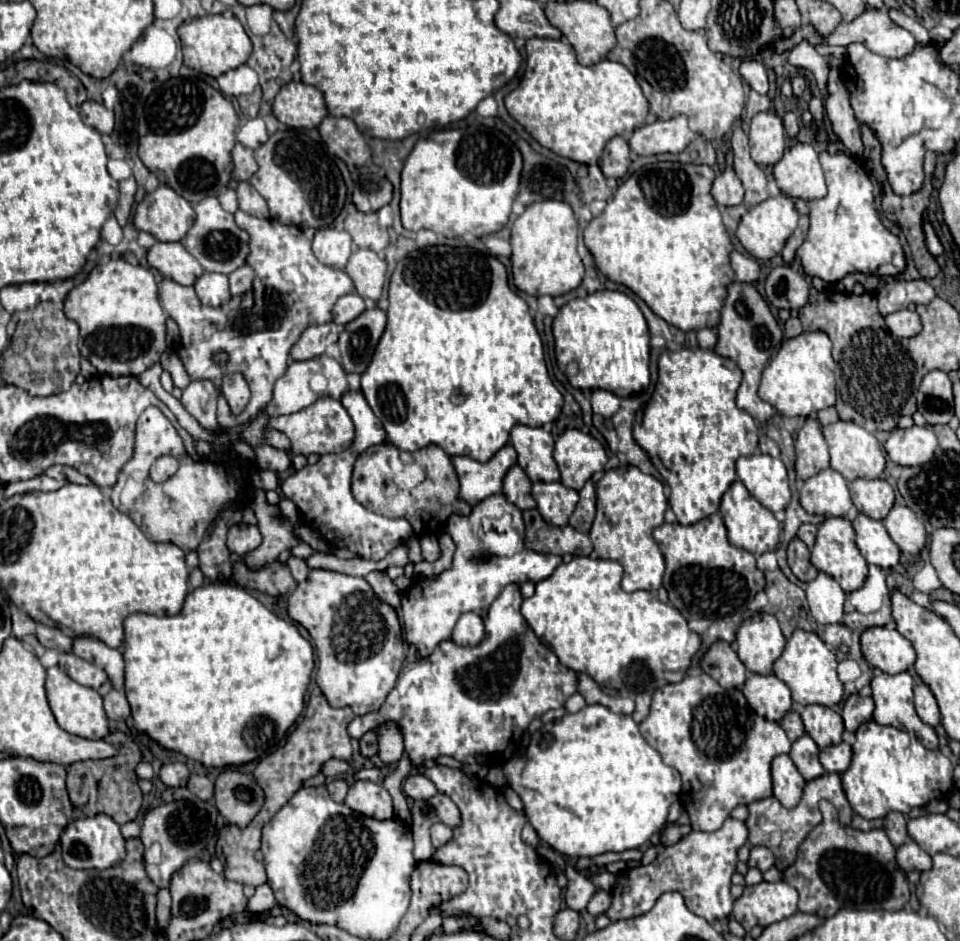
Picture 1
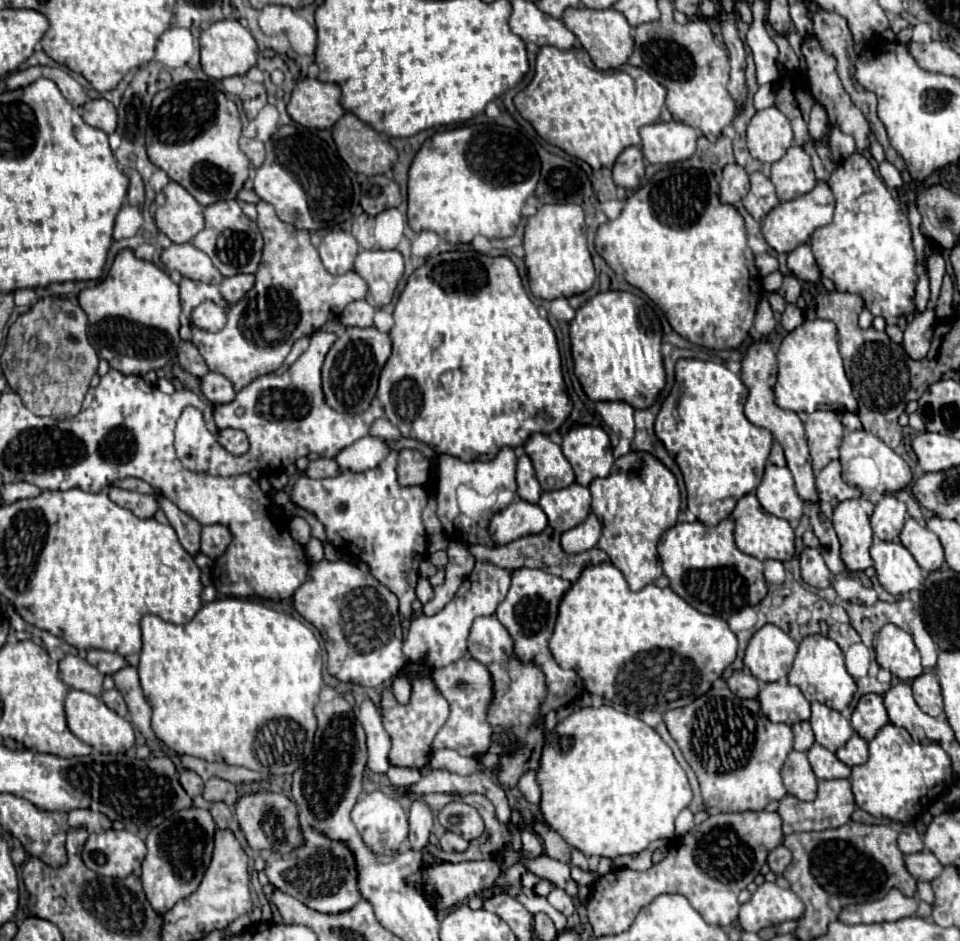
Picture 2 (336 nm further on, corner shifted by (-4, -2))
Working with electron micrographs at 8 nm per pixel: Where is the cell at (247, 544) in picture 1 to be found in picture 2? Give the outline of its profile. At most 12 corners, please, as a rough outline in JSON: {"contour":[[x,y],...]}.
{"contour":[[224,525],[202,529],[200,551],[218,559],[232,543],[232,533]]}

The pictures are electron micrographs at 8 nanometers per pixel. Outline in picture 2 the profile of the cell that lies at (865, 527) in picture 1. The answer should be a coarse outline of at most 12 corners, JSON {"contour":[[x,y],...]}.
{"contour":[[874,541],[870,555],[888,593],[920,587],[922,569],[900,541]]}

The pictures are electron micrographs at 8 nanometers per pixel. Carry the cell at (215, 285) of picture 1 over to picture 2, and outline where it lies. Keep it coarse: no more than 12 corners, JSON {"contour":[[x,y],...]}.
{"contour":[[214,301],[194,309],[200,329],[218,331],[226,325],[226,311]]}

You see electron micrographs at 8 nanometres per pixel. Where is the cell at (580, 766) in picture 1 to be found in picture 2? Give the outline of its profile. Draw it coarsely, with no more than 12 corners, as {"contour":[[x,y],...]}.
{"contour":[[638,717],[546,735],[544,821],[616,859],[674,837],[684,769]]}

